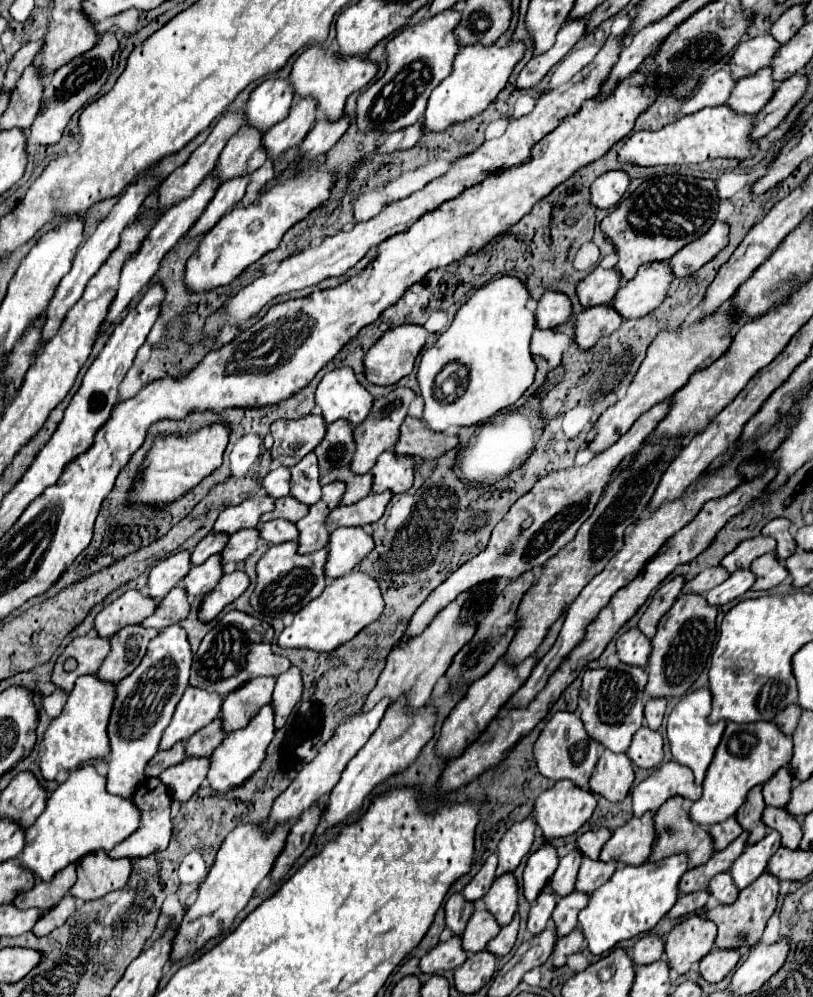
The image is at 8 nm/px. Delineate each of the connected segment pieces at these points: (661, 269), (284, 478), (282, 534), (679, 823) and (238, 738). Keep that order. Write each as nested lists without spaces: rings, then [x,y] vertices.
[[[652,262],[640,266],[634,280],[622,284],[612,300],[612,306],[624,318],[640,318],[658,308],[666,298],[666,292],[674,280],[668,262]]]
[[[278,466],[276,470],[268,472],[266,478],[262,480],[262,486],[274,498],[282,498],[282,496],[290,494],[290,468]]]
[[[270,520],[260,524],[260,536],[270,544],[282,544],[288,540],[298,540],[298,528],[288,520]]]
[[[676,796],[674,800],[666,800],[666,804],[662,804],[662,808],[654,814],[654,824],[656,824],[656,842],[650,860],[662,860],[672,854],[686,852],[690,856],[690,864],[700,866],[706,864],[706,860],[710,860],[710,856],[714,854],[714,840],[710,832],[704,830],[700,824],[694,824],[694,820],[690,820],[686,800],[682,800],[680,796]]]
[[[268,704],[260,710],[260,714],[254,716],[254,720],[250,720],[250,724],[246,728],[240,728],[238,732],[230,732],[226,736],[224,744],[220,744],[214,750],[210,772],[208,772],[210,786],[216,792],[228,792],[228,790],[240,786],[244,780],[248,780],[260,768],[260,764],[266,756],[266,748],[272,738],[274,738],[274,706]]]

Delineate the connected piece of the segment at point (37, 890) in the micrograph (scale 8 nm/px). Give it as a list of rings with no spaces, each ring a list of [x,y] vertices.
[[[70,864],[70,868],[64,868],[54,876],[54,880],[46,884],[42,884],[42,880],[36,880],[34,888],[22,892],[12,904],[18,908],[40,908],[48,912],[70,892],[74,880],[76,880],[76,864]]]

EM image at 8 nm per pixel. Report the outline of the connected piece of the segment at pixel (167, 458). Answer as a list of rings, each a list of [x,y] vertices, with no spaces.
[[[212,424],[190,436],[166,434],[156,438],[152,450],[142,464],[142,476],[136,480],[130,500],[140,504],[162,504],[186,494],[204,476],[208,476],[222,464],[222,454],[228,444],[228,432],[230,430],[226,428],[226,424]]]

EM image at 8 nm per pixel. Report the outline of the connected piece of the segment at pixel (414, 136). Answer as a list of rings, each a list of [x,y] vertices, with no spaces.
[[[416,122],[416,124],[408,126],[408,128],[402,128],[402,130],[390,134],[386,138],[386,142],[378,146],[378,152],[390,154],[390,152],[396,152],[396,150],[408,150],[418,142],[420,136],[422,136],[422,124]]]

